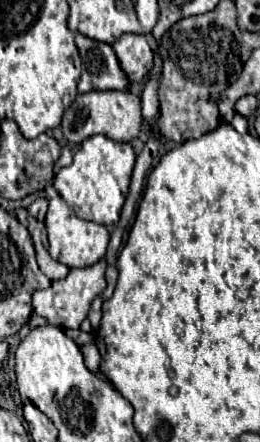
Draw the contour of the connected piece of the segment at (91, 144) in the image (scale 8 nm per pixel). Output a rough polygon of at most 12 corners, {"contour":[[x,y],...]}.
{"contour":[[91,135],[55,189],[85,221],[113,225],[129,193],[131,143]]}

